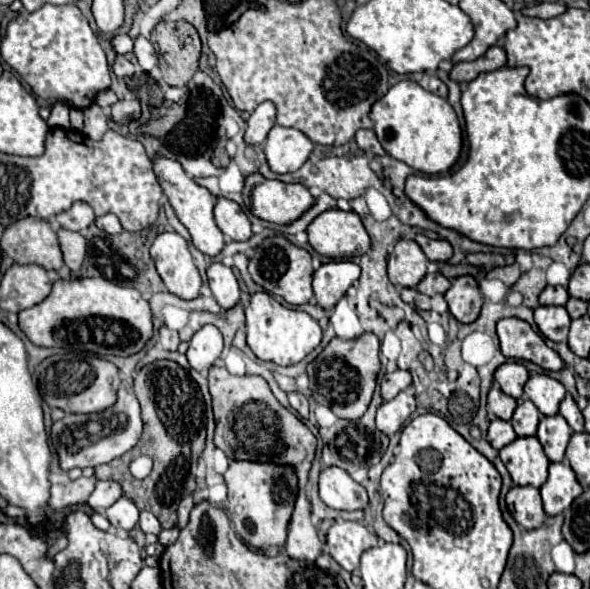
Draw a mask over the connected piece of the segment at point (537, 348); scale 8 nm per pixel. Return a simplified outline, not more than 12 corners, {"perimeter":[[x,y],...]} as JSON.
{"perimeter":[[524,320],[498,322],[506,358],[562,370],[562,358]]}

